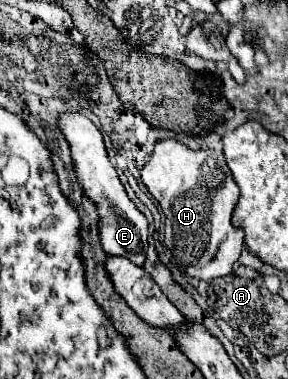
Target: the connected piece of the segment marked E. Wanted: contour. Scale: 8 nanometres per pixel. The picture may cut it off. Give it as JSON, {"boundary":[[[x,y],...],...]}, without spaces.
{"boundary":[[[63,113],[59,117],[59,129],[63,131],[65,139],[71,145],[71,157],[75,163],[77,179],[99,209],[99,231],[101,231],[101,245],[107,255],[111,257],[125,257],[131,263],[143,267],[145,265],[145,249],[149,247],[149,223],[145,215],[135,207],[135,203],[129,199],[115,167],[109,161],[107,147],[103,141],[103,133],[83,117],[81,113]]]}

